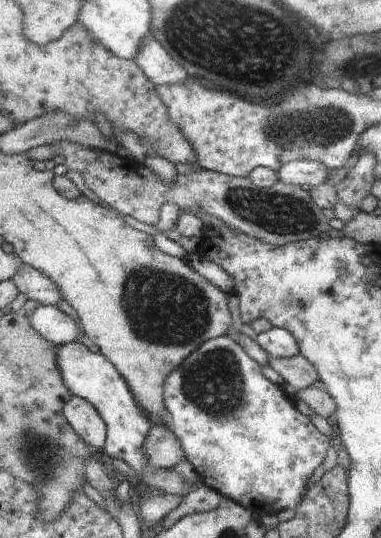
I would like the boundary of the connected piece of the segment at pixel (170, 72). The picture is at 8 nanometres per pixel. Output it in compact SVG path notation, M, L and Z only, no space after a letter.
M150 34L142 48L140 48L140 55L134 58L144 69L144 74L148 75L155 85L168 85L168 84L184 84L188 82L191 76L188 74L186 68L182 68L170 54L168 50L156 40L153 34Z

